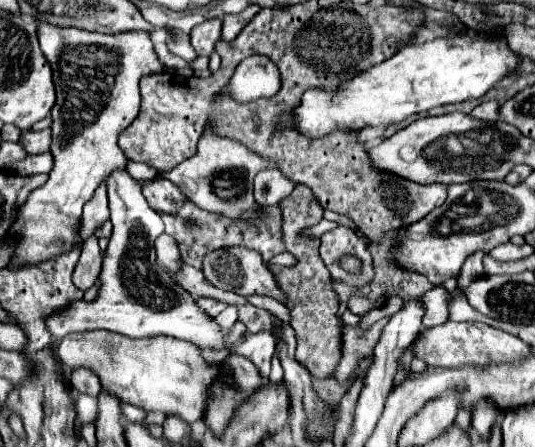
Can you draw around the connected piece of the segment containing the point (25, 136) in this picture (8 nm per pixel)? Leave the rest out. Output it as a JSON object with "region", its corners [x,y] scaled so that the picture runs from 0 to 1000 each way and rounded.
{"region":[[[84,289],[84,293],[73,293],[73,298],[69,293],[39,293],[36,324],[54,347],[84,342],[84,338],[92,338],[92,324],[95,324],[95,289]]]}

